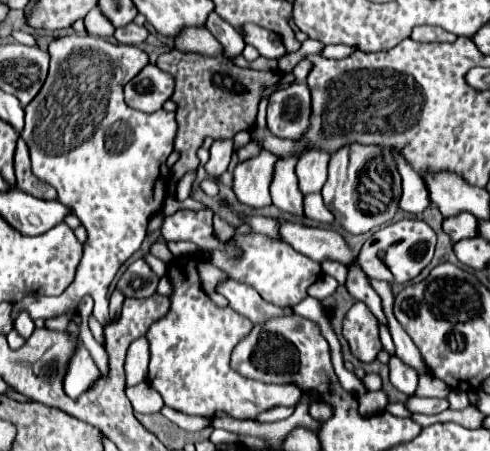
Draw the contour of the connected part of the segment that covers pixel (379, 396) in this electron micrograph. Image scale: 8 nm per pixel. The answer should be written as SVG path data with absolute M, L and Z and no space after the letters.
M383 390L367 392L365 396L359 398L359 412L361 414L377 414L377 412L383 412L385 406L387 406L387 396L383 394Z

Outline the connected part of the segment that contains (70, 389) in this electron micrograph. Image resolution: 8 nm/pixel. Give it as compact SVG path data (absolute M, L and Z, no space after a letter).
M81 344L77 348L71 364L69 364L69 370L67 370L67 376L65 376L65 392L69 394L69 398L79 398L91 386L95 386L95 382L99 378L101 378L99 368L95 366L87 348Z

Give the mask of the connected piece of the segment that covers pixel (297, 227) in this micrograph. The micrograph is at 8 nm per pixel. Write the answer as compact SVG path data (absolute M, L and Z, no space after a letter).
M279 220L279 234L287 244L291 244L297 252L313 258L315 262L325 262L331 258L333 262L343 262L347 268L357 264L357 254L347 246L343 236L325 228L311 228L293 222Z

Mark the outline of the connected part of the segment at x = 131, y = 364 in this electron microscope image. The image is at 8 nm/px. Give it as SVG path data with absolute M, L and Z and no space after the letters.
M137 338L127 352L125 372L127 372L127 386L139 384L147 378L147 364L149 364L149 344L145 338Z

